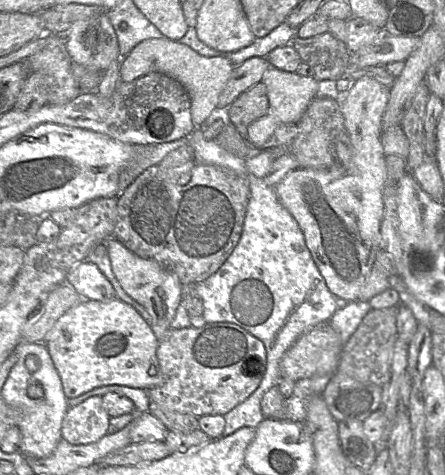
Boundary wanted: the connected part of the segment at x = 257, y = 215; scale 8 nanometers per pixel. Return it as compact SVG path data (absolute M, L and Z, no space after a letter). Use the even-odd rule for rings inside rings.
M248 174L247 177L250 197L240 239L220 268L196 285L196 291L203 303L202 315L207 323L234 323L261 340L266 350L265 374L256 390L224 415L223 436L241 427L258 426L264 419L261 399L266 391L278 386L281 381L279 363L285 352L302 334L322 323L330 322L340 306L340 300L330 292L319 272L297 221L280 202L274 187L266 185L255 175Z

